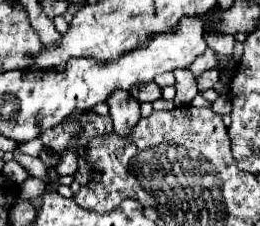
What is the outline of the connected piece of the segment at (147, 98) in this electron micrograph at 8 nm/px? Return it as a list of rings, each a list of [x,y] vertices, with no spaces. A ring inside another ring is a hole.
[[[145,82],[145,84],[133,86],[129,92],[131,92],[131,96],[137,98],[141,104],[143,104],[143,102],[155,102],[155,100],[161,98],[161,88],[159,88],[155,82]]]

